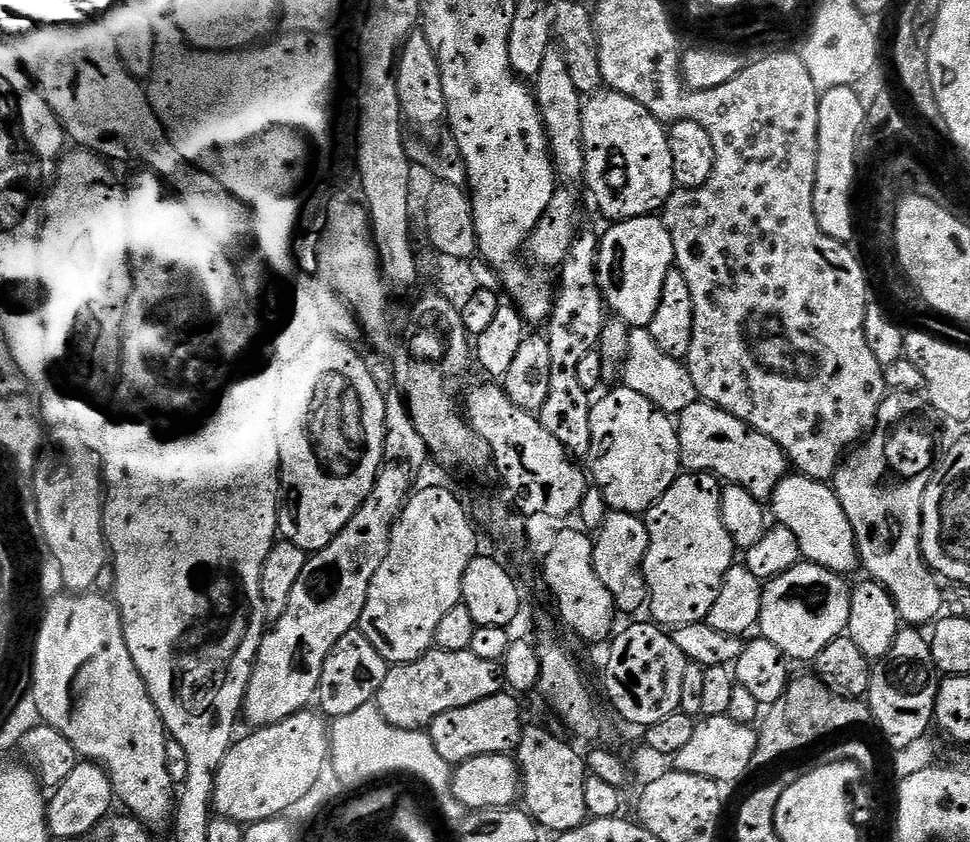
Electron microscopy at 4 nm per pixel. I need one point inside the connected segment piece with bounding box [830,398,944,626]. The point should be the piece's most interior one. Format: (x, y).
(882, 486)

